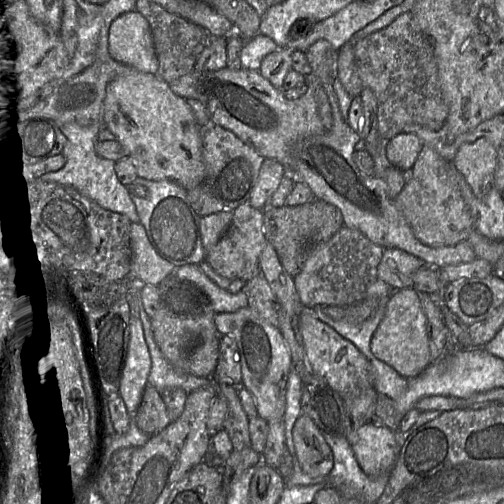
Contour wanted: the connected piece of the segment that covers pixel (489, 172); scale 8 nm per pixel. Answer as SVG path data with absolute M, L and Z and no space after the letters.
M486 139L463 143L452 163L463 175L477 198L484 198L493 186L498 156L494 146Z

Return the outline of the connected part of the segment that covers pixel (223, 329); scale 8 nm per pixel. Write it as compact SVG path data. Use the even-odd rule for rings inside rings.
M248 306L232 313L216 313L214 323L220 336L229 335L236 341L241 364L241 385L251 393L258 416L267 422L282 419L286 410L291 353L279 328L259 317Z

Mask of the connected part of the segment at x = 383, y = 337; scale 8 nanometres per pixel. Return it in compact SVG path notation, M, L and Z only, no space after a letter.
M414 287L396 289L392 292L385 315L372 336L370 348L378 359L407 379L419 376L431 364L427 318L419 292Z

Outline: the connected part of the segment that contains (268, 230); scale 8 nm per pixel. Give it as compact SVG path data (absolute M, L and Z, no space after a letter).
M319 199L297 206L268 206L264 211L265 239L273 245L283 268L292 277L299 274L308 258L322 249L343 226L341 211Z

